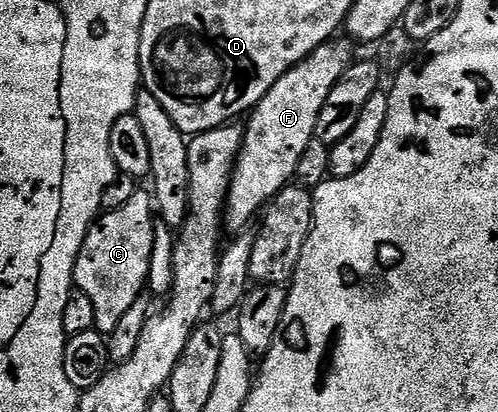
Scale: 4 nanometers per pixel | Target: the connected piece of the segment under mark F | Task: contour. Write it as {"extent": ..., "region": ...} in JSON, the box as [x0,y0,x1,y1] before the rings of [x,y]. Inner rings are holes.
{"extent":[223,39,353,234],"region":[[[339,39],[328,40],[326,44],[310,52],[300,64],[290,68],[246,117],[248,120],[243,128],[243,145],[231,175],[227,206],[223,209],[223,222],[228,233],[238,234],[244,231],[250,225],[247,223],[255,215],[256,219],[270,204],[271,199],[295,180],[297,162],[301,154],[305,154],[305,146],[309,146],[309,142],[315,139],[317,114],[321,114],[321,106],[325,106],[325,98],[329,98],[329,93],[333,91],[333,86],[337,86],[341,74],[345,74],[345,70],[349,70],[353,63],[350,48],[352,45],[346,39],[343,39],[344,41]]]}

